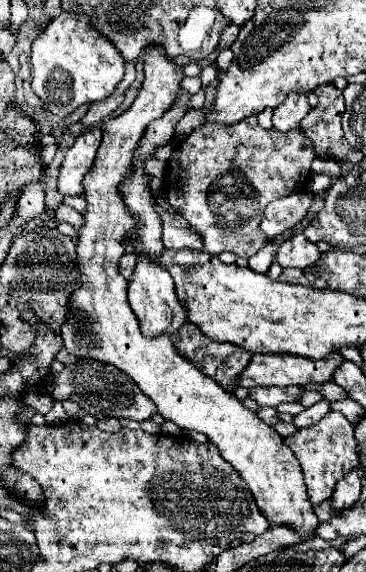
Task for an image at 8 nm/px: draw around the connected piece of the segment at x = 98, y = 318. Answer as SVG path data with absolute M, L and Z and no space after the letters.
M148 48L144 52L144 76L142 90L134 104L118 118L104 122L104 138L96 152L96 160L82 180L86 210L82 212L84 224L78 230L76 244L76 266L82 276L80 288L70 294L68 316L60 328L64 348L76 358L100 360L126 372L156 404L160 416L174 422L178 428L208 436L220 456L228 460L248 484L260 512L268 518L270 528L288 526L302 540L312 540L316 538L314 530L318 526L318 518L306 496L300 464L290 448L286 448L284 440L234 394L226 392L220 384L202 374L194 364L182 360L182 356L174 352L174 344L168 334L162 332L152 338L144 336L140 332L140 322L128 304L128 280L120 276L118 260L126 252L134 220L128 212L124 212L126 208L122 204L118 184L130 176L130 166L136 156L134 150L138 140L144 136L146 126L170 108L184 78L182 66L176 66L162 52L162 48Z

